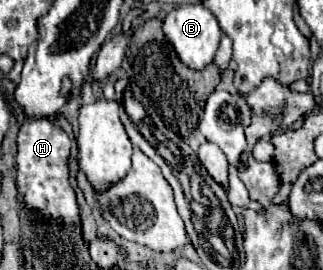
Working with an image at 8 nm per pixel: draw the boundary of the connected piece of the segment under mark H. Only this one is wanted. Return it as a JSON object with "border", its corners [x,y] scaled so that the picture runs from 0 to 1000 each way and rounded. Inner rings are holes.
{"border":[[[96,444],[65,467],[53,511],[53,704],[77,756],[127,807],[251,830],[232,711],[214,689],[207,585],[220,556],[214,504],[152,444]]]}

